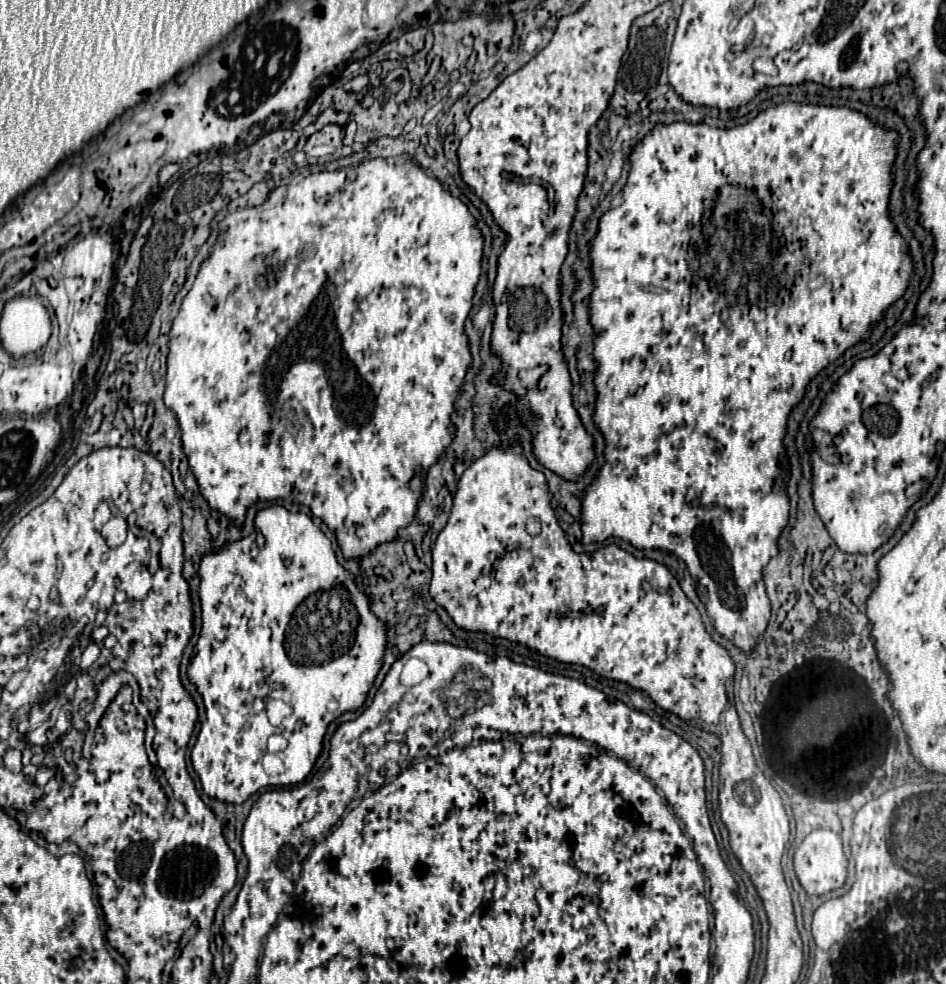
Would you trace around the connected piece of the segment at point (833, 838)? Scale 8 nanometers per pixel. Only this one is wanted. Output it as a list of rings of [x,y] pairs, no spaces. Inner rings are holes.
[[[815,829],[813,833],[809,833],[803,839],[803,843],[797,847],[793,865],[795,865],[797,879],[799,879],[801,887],[807,891],[807,895],[827,895],[839,887],[843,887],[847,881],[847,875],[849,875],[841,835],[831,829]]]

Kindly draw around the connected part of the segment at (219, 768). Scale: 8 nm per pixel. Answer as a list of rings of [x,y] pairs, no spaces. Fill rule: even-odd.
[[[271,505],[263,507],[255,515],[253,523],[255,529],[247,537],[205,553],[199,563],[197,575],[201,579],[199,599],[203,627],[187,667],[187,677],[197,687],[205,703],[205,721],[191,751],[191,763],[203,783],[205,795],[233,805],[245,803],[261,787],[297,785],[311,773],[323,751],[327,727],[343,713],[357,711],[365,703],[367,693],[383,667],[387,631],[391,629],[389,623],[381,621],[373,613],[373,599],[357,587],[355,577],[337,563],[331,541],[311,521],[311,517],[305,513],[289,513],[281,505]],[[303,665],[321,665],[321,669],[297,669]],[[265,699],[283,699],[293,707],[293,715],[283,719],[283,737],[289,741],[289,747],[277,753],[285,763],[285,771],[275,777],[267,775],[261,767],[261,757],[267,751],[267,737],[273,733],[273,727],[265,715]]]

